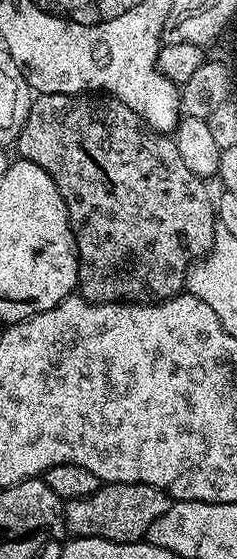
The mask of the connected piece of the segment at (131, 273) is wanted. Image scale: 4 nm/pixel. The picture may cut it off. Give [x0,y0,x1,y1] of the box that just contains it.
[17,92,217,304]

